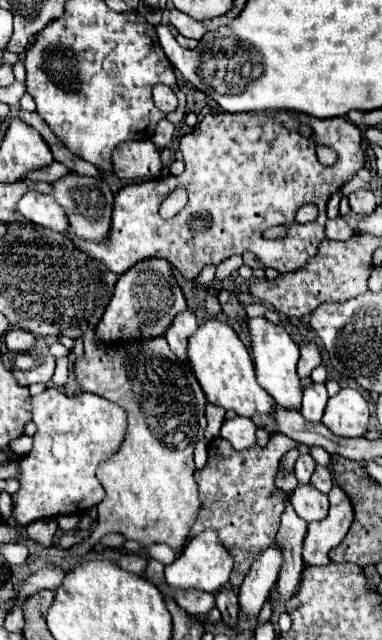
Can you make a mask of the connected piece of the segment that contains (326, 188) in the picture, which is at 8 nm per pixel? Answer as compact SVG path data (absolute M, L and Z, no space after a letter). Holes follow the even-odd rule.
M220 113L220 115L206 115L198 127L184 135L180 141L184 141L186 151L186 171L180 177L168 175L152 181L142 181L128 185L118 191L114 199L114 211L112 211L112 231L108 231L106 243L82 243L82 239L76 239L70 231L64 231L72 243L76 243L78 251L84 251L84 255L98 259L98 263L104 263L114 273L128 271L136 261L142 261L146 257L164 257L170 259L170 263L188 279L196 279L204 265L218 265L220 261L242 255L244 251L256 253L256 257L264 263L264 267L272 267L278 273L288 273L294 269L300 269L310 257L316 255L320 241L324 239L324 223L326 223L326 201L334 191L342 187L348 179L356 175L356 171L364 165L364 153L362 153L362 133L356 125L352 125L346 117L334 117L334 119L316 119L302 113ZM300 125L308 125L312 129L312 137L304 137L298 133ZM326 145L338 153L338 161L334 165L322 165L316 157L316 147ZM184 187L188 191L188 203L186 207L172 219L162 219L158 209L160 203L176 189ZM304 203L318 205L320 213L318 219L306 225L296 223L294 215ZM284 225L286 237L282 239L264 239L262 233L270 227Z

